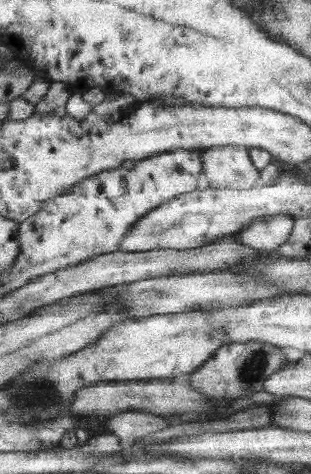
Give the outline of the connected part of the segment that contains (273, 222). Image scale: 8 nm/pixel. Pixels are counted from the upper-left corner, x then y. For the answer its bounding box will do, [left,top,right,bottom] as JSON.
[235,216,295,253]

